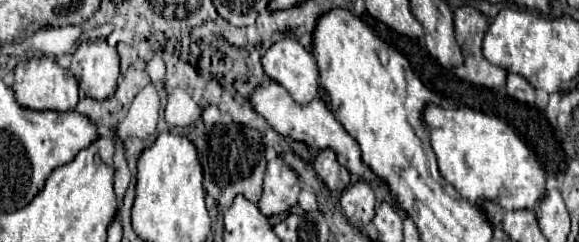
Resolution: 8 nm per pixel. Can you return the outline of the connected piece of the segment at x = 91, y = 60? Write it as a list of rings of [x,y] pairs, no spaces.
[[[105,39],[83,41],[73,53],[69,71],[77,77],[85,97],[105,101],[113,97],[119,77],[119,55]]]

